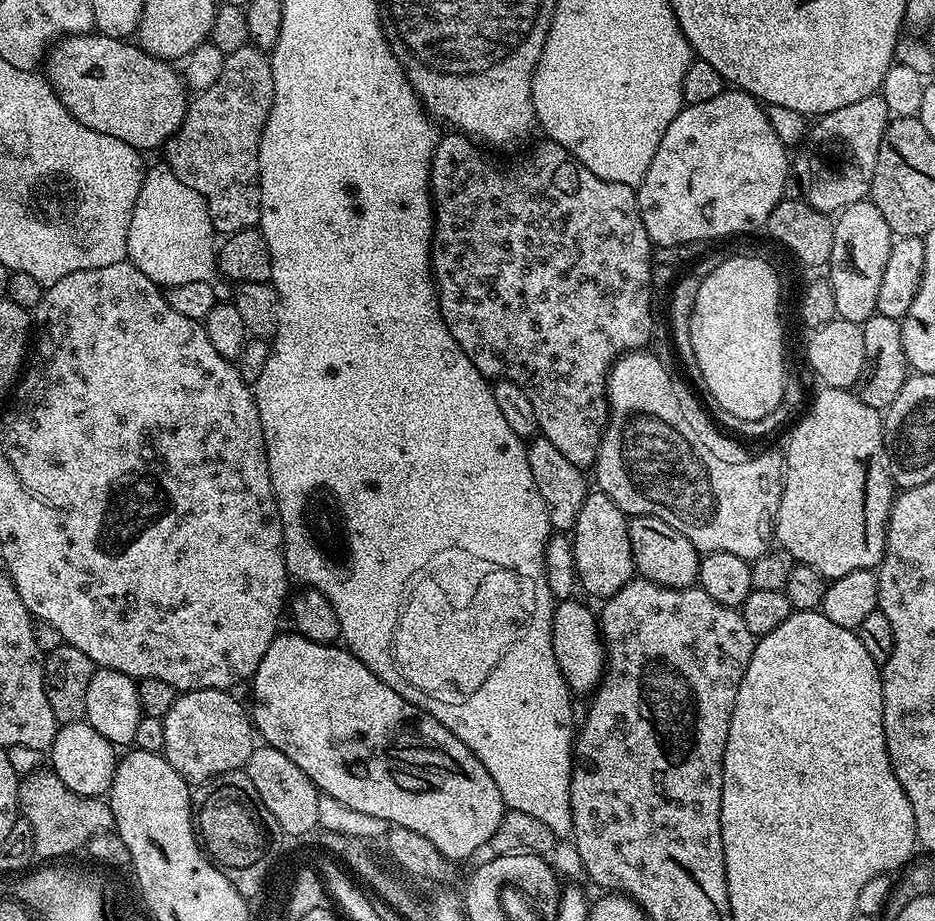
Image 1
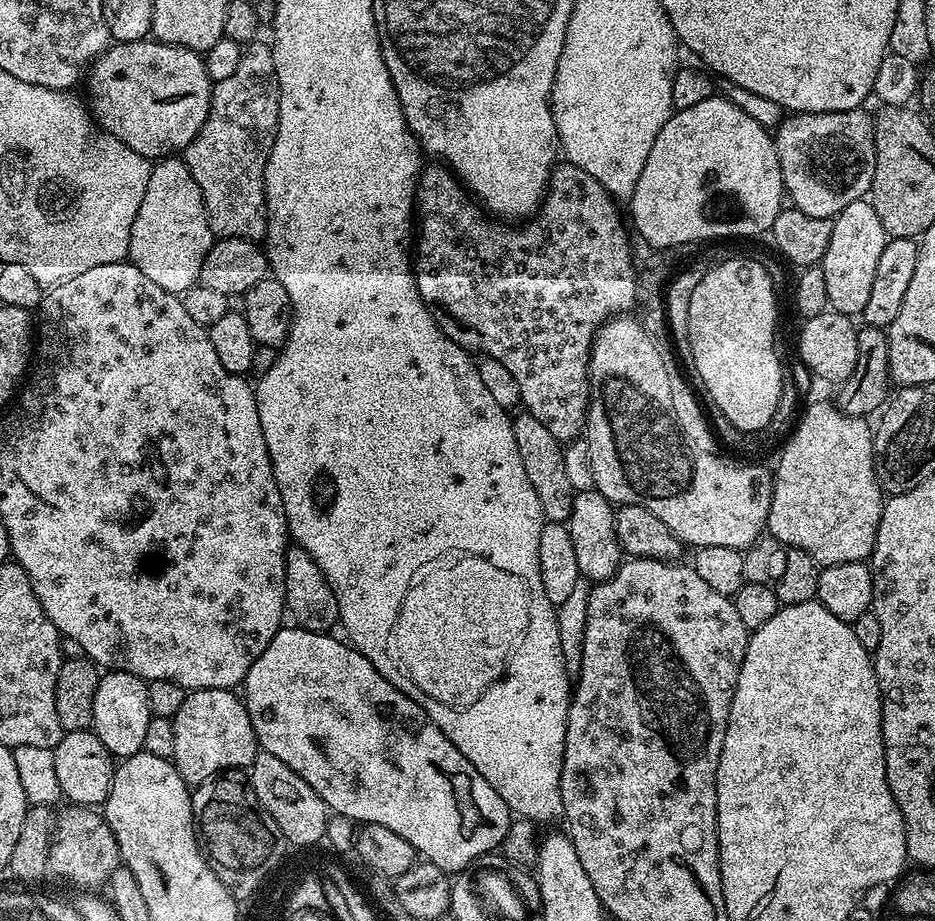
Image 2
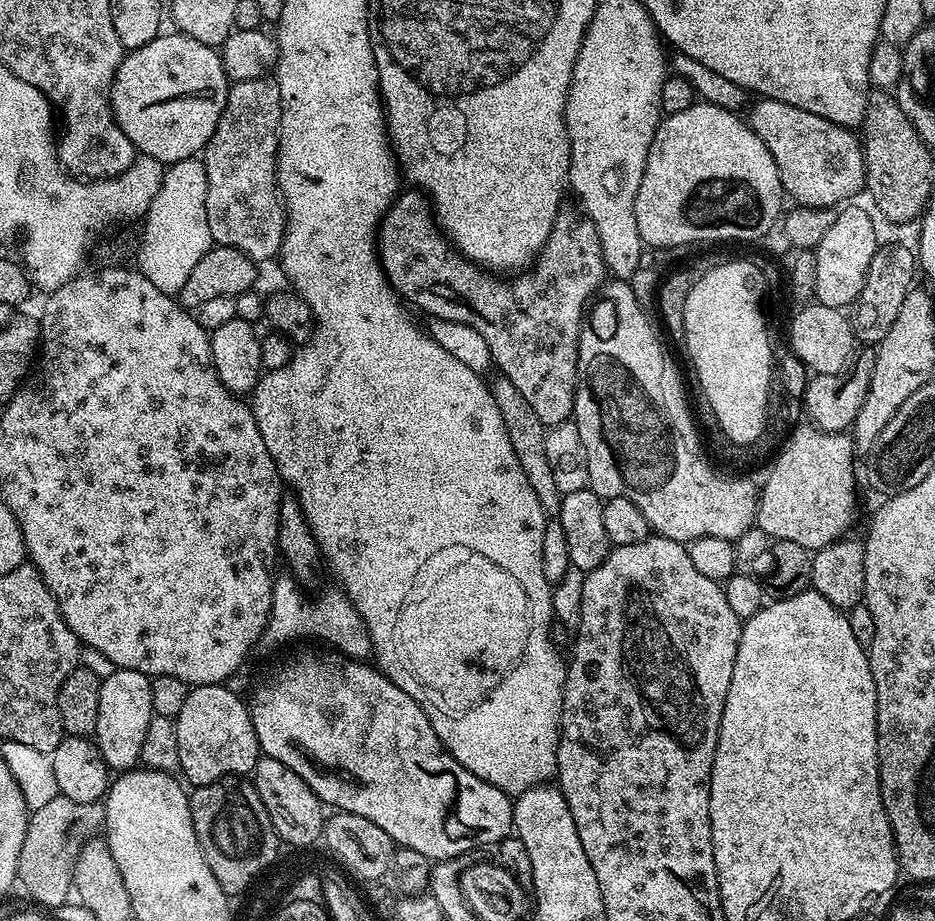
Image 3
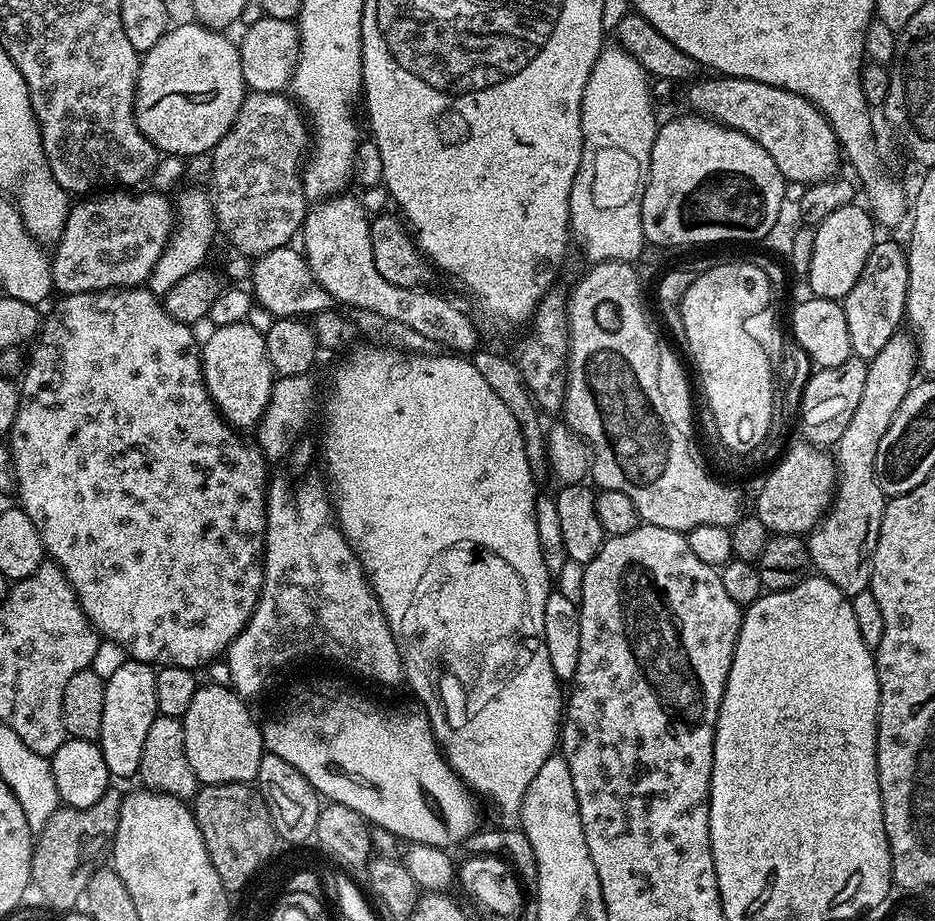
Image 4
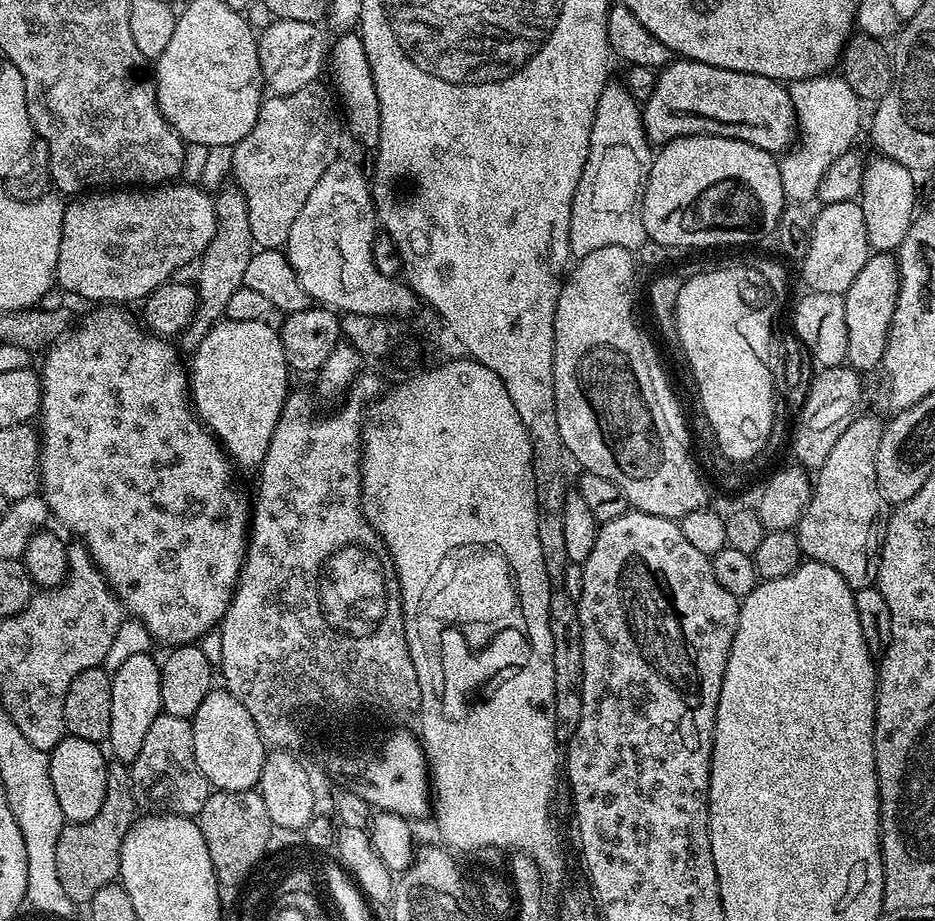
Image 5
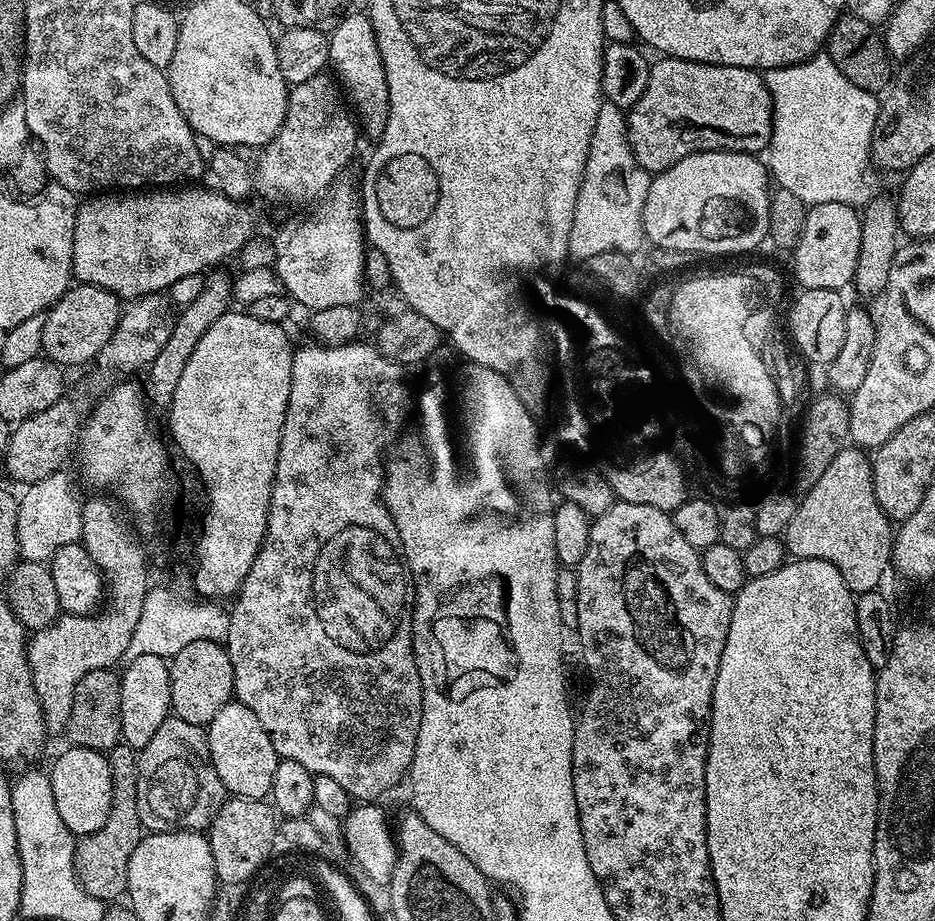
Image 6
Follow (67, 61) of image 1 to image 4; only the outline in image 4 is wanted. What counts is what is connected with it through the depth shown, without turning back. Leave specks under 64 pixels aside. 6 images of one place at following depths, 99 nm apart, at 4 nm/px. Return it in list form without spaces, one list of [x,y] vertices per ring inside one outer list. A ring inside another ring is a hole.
[[[199,22],[169,27],[140,61],[140,77],[136,83],[136,124],[151,144],[164,154],[189,158],[211,153],[234,126],[238,110],[246,95],[242,76],[242,58],[237,41],[227,40],[223,31],[207,28]]]

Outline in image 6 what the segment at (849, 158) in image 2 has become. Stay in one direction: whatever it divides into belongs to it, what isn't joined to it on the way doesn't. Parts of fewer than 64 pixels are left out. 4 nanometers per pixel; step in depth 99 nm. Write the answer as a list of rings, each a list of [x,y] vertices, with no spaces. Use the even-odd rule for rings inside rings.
[[[664,56],[660,61],[653,63],[648,70],[646,90],[643,91],[636,105],[627,113],[628,141],[632,147],[634,158],[642,165],[649,174],[655,174],[666,170],[674,162],[686,158],[695,152],[751,152],[760,154],[765,151],[772,137],[772,99],[764,85],[764,77],[755,68],[743,68],[742,66],[722,66],[721,64],[703,64],[702,62],[690,62],[679,60],[673,56]]]

